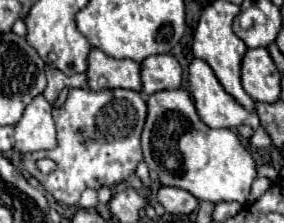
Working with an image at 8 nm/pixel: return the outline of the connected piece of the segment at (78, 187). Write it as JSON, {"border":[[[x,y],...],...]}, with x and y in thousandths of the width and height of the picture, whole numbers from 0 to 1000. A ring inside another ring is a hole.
{"border":[[[250,395],[222,475],[187,484],[201,655],[180,673],[81,691],[81,744],[201,906],[264,924],[299,843],[349,843],[356,825],[398,834],[447,807],[475,771],[482,726],[504,717],[496,583],[511,511],[511,448],[475,404],[419,395],[320,413],[299,395]],[[151,700],[173,700],[201,726],[201,762],[165,789],[123,753],[123,717]]]}

